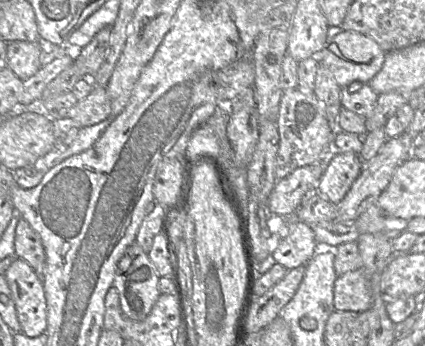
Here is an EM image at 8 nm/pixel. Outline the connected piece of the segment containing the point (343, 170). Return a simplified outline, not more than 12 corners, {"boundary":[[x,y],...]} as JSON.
{"boundary":[[336,154],[317,191],[337,206],[361,174],[358,154]]}

